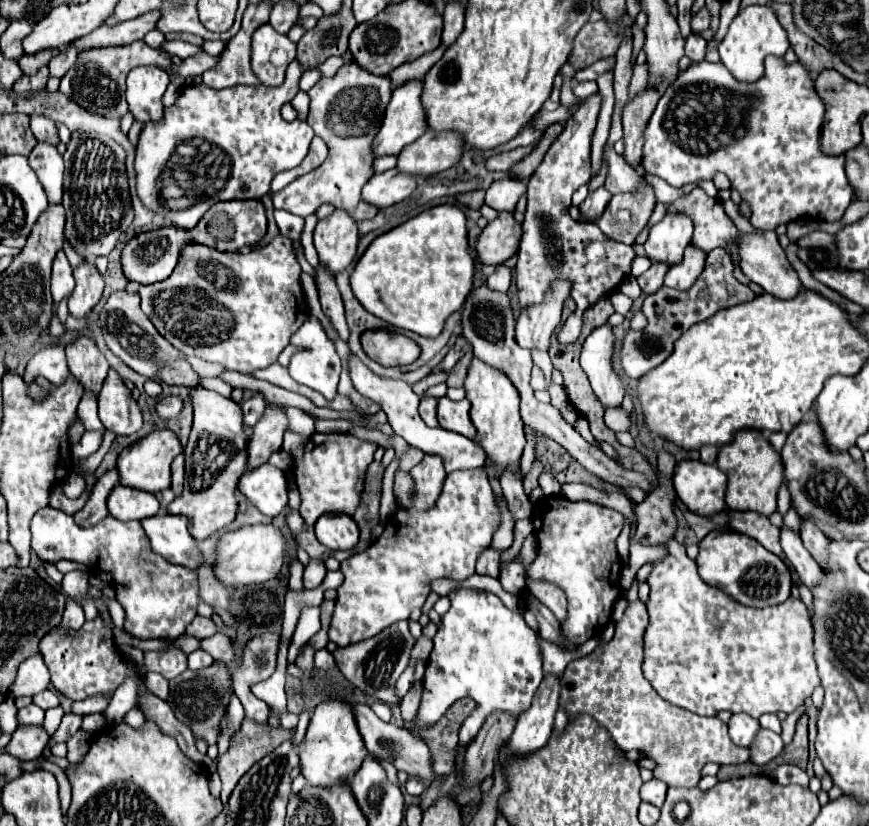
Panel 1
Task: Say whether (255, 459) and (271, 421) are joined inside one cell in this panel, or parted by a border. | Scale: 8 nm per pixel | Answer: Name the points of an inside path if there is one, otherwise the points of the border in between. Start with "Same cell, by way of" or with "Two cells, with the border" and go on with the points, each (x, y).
Same cell, by way of (261, 440)

